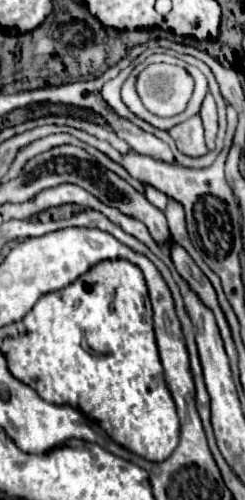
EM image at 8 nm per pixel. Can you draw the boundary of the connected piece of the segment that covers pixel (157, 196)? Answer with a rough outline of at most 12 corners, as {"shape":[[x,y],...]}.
{"shape":[[152,185],[146,187],[146,199],[154,207],[164,209],[168,203],[162,191]]}

